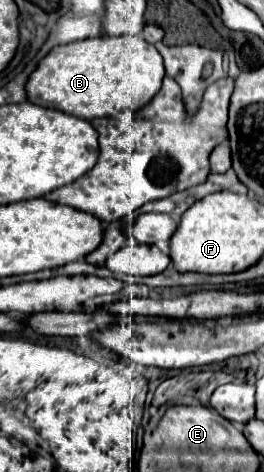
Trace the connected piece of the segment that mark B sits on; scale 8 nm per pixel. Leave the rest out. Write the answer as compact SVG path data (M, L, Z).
M99 36L53 48L29 76L27 94L37 106L93 120L143 108L161 90L163 78L163 56L153 44L139 36Z

